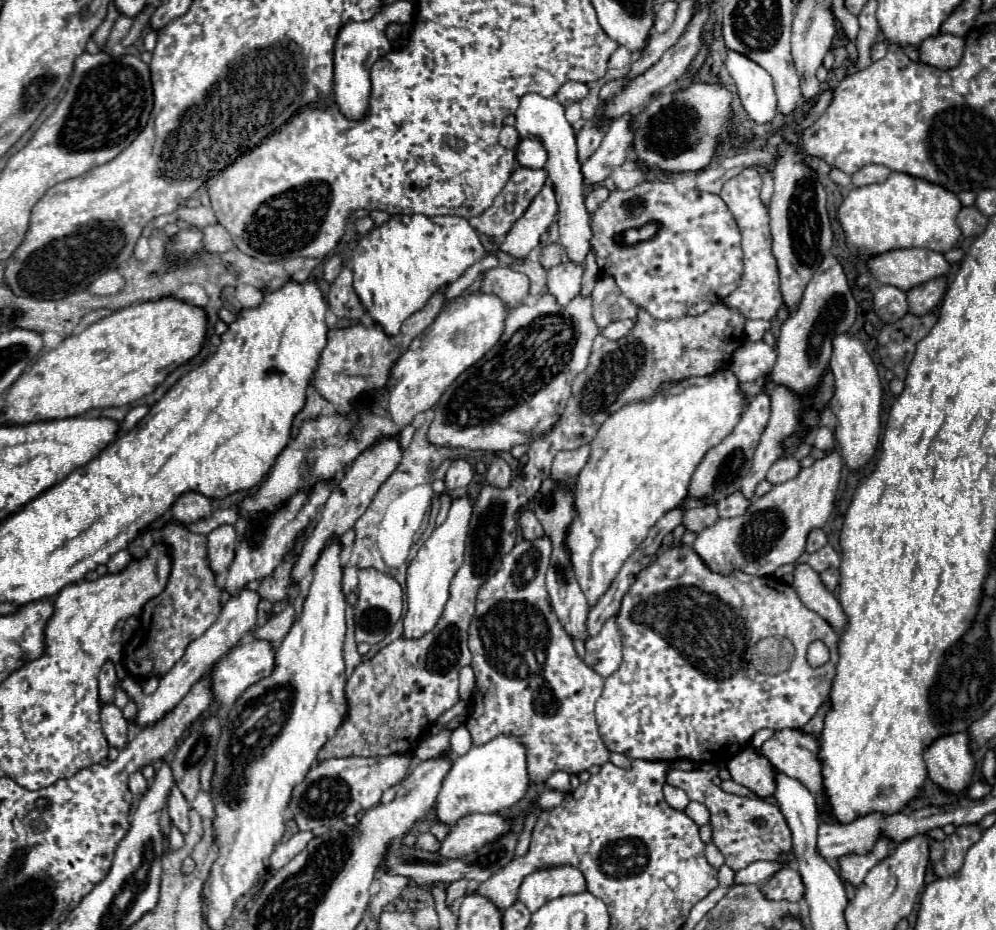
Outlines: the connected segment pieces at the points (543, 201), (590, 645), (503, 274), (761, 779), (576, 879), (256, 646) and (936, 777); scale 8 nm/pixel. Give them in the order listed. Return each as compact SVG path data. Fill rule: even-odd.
M547 182L531 202L527 212L521 216L521 220L507 234L505 242L501 244L501 252L515 258L523 258L531 248L539 244L541 234L551 226L555 214L557 214L557 200L553 194L553 186L549 186Z
M609 618L603 630L585 642L585 664L599 676L611 676L621 664L621 636L615 618Z
M499 266L483 274L481 292L499 296L507 308L513 308L529 294L529 278L509 266Z
M749 746L733 756L727 764L727 770L737 784L747 786L761 798L775 794L775 768L755 748Z
M559 866L529 874L519 888L519 900L529 908L529 912L535 912L549 900L567 894L579 894L585 890L587 882L577 868Z
M243 640L241 644L233 646L221 660L215 662L211 668L211 690L213 700L231 706L251 684L259 682L261 678L269 676L273 670L273 646L265 640Z
M945 734L925 748L925 762L931 780L951 792L961 792L973 774L973 754L967 734Z

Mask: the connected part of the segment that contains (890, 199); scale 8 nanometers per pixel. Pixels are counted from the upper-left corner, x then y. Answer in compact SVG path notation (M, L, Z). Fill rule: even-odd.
M891 172L881 184L853 188L839 208L839 222L845 230L847 242L859 250L861 258L911 246L947 252L961 236L957 226L959 210L961 202L953 192L923 178Z

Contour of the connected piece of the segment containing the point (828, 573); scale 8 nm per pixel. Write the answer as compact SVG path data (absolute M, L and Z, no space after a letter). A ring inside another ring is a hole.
M825 570L825 572L821 572L821 580L823 580L823 584L827 586L827 590L835 590L837 586L839 586L839 570Z

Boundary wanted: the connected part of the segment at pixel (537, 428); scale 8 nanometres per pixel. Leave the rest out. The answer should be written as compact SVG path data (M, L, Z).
M543 294L535 304L521 304L509 310L505 320L505 332L499 342L469 370L465 370L435 404L435 418L429 426L427 438L435 446L443 448L467 448L467 450L487 450L487 452L511 452L515 444L529 444L539 434L551 430L559 420L569 396L575 376L585 370L591 344L599 334L593 322L591 296L573 298L569 306L561 306L553 294Z

